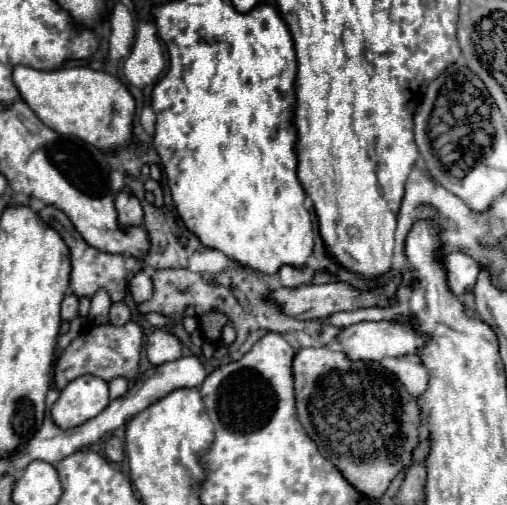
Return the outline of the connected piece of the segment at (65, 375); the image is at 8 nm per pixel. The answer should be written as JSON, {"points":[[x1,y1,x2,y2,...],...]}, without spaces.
{"points":[[133,321,125,323,123,327,113,327,113,325,89,327,87,331,77,335,71,341,71,345,65,349,65,353,59,357,59,361,53,369,55,383,59,389,63,389,69,381,73,381,75,377,81,377,85,373,97,375,103,381,111,381,113,377,133,379,137,375,137,367,139,367,141,345,143,345,143,333,141,333,139,325]]}

